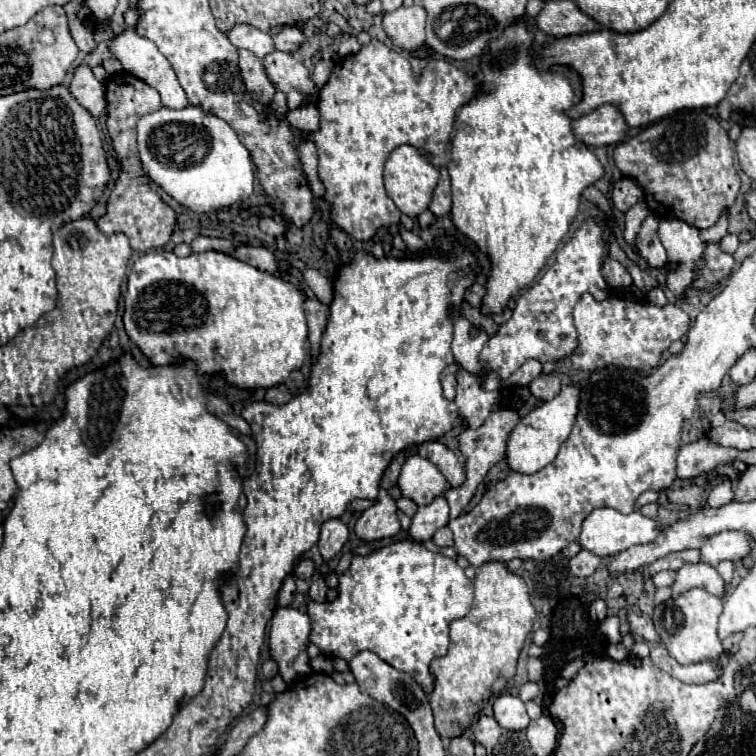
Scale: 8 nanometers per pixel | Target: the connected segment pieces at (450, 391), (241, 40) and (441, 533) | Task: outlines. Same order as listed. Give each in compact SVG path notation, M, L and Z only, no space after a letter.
M456 363L452 365L446 365L444 367L444 373L440 375L440 383L442 383L442 391L444 391L444 397L452 401L452 397L456 395L456 373L460 371L460 367Z
M236 25L234 29L230 29L228 39L232 41L234 47L252 51L258 59L264 59L268 53L274 51L272 35L270 33L262 33L260 29L252 27L252 25Z
M448 527L438 529L438 531L434 533L432 541L434 541L438 547L450 547L450 545L454 545L454 541L452 541L452 531L450 531Z

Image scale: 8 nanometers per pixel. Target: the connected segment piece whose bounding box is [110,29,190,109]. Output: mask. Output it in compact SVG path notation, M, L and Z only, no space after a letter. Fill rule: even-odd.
M126 29L126 31L122 31L116 39L112 39L110 49L112 49L114 57L122 63L122 67L124 67L128 73L132 73L132 75L136 75L138 79L146 81L150 87L154 87L154 89L160 93L164 107L184 109L184 107L190 105L188 99L186 99L184 89L182 89L180 83L178 83L178 77L176 77L174 69L172 69L170 63L168 63L168 59L158 51L158 47L156 47L150 39L140 37L134 29Z

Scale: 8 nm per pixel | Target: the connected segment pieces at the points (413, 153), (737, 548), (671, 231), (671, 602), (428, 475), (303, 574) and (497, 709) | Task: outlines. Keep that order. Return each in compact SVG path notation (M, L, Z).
M402 145L402 147L394 149L384 167L386 193L396 203L400 213L404 213L408 217L418 217L424 209L428 209L428 205L432 201L432 191L438 183L438 177L440 177L438 169L430 165L428 157L410 145Z
M722 531L710 537L702 549L702 561L718 565L720 561L740 561L752 553L752 537L744 531Z
M662 219L658 235L668 253L668 261L678 261L678 267L666 275L666 285L682 297L702 265L704 241L700 239L700 231L696 227L680 219Z
M690 589L680 597L668 599L654 609L654 627L662 639L666 651L682 665L698 663L704 659L718 659L724 649L718 639L718 615L722 613L722 599L706 589Z
M412 455L406 459L400 471L398 487L402 497L412 499L416 505L428 505L434 497L444 493L446 479L434 463L420 455Z
M310 559L300 561L300 563L296 565L296 569L294 569L294 575L300 577L300 579L310 579L312 573L314 573L314 563L312 563Z
M504 693L494 701L494 717L508 731L526 729L530 723L524 703L516 695L510 695L510 693Z

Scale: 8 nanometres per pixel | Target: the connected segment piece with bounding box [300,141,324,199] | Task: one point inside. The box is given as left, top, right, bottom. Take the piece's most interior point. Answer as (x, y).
(308, 155)

